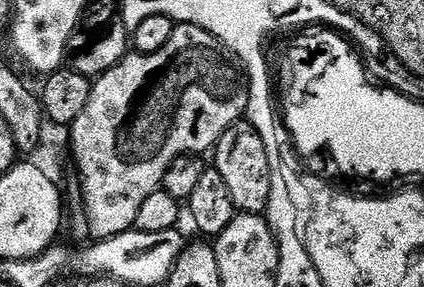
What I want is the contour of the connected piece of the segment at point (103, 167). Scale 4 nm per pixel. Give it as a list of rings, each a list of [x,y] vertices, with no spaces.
[[[176,23],[173,38],[169,38],[161,50],[148,56],[128,54],[102,73],[91,85],[85,110],[81,110],[69,126],[69,156],[75,159],[90,239],[95,242],[111,239],[134,229],[141,202],[145,202],[149,194],[160,191],[165,170],[173,166],[176,158],[210,153],[221,134],[244,119],[248,91],[249,84],[240,65],[228,55],[219,39],[192,24]]]

